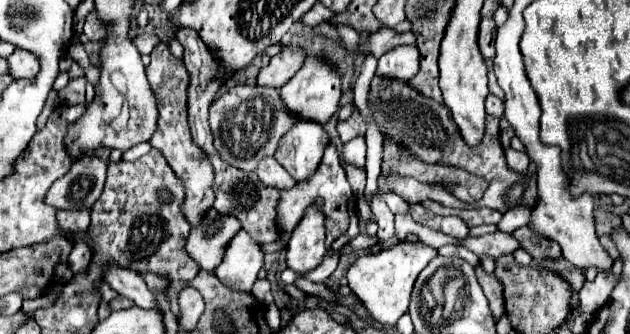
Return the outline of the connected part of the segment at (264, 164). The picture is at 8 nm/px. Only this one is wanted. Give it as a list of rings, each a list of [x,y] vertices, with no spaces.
[[[264,157],[260,163],[258,163],[258,169],[256,169],[260,181],[268,187],[276,187],[276,189],[292,189],[292,185],[296,183],[286,171],[284,167],[274,159],[274,157]]]

